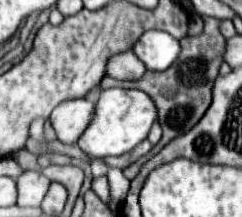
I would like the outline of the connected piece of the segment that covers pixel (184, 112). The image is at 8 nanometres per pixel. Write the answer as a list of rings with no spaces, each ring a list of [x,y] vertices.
[[[204,18],[204,32],[198,34],[198,36],[186,36],[180,40],[182,44],[182,52],[178,56],[178,60],[174,62],[174,66],[170,66],[168,70],[164,72],[150,72],[144,74],[144,78],[136,80],[136,82],[122,82],[122,80],[114,80],[110,76],[106,76],[98,90],[92,90],[86,98],[98,98],[100,90],[106,90],[106,88],[114,88],[114,86],[120,86],[120,88],[138,88],[142,92],[146,92],[154,102],[156,102],[156,108],[158,108],[158,122],[162,126],[162,140],[150,150],[148,156],[140,158],[138,162],[134,162],[132,166],[128,166],[124,170],[124,174],[128,174],[128,178],[132,178],[134,172],[140,170],[140,166],[152,158],[154,154],[158,154],[170,140],[174,140],[176,136],[192,130],[200,118],[206,114],[206,110],[210,108],[212,104],[212,86],[214,86],[214,80],[218,78],[218,70],[224,62],[224,52],[226,52],[226,40],[224,36],[220,34],[218,30],[218,20],[214,18]]]

